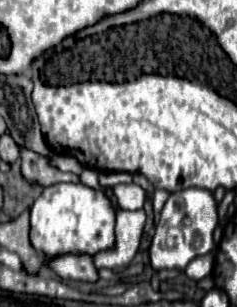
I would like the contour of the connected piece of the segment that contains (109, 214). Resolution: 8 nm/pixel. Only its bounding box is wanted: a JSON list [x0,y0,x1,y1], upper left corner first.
[31,183,115,257]

